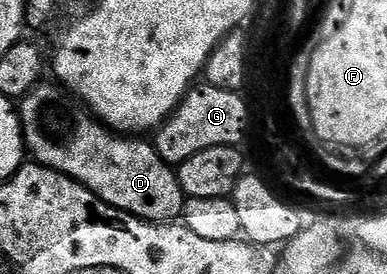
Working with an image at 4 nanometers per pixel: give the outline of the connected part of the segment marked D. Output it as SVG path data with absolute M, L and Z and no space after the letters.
M45 85L34 86L32 92L26 94L19 102L25 149L36 165L61 171L68 178L73 178L91 192L95 192L95 196L99 196L107 204L133 214L136 218L142 218L145 222L172 223L182 217L186 196L181 190L176 169L157 155L156 145L152 141L140 142L142 140L140 137L126 136L110 130L104 122L94 117L76 97L70 96L60 85Z

